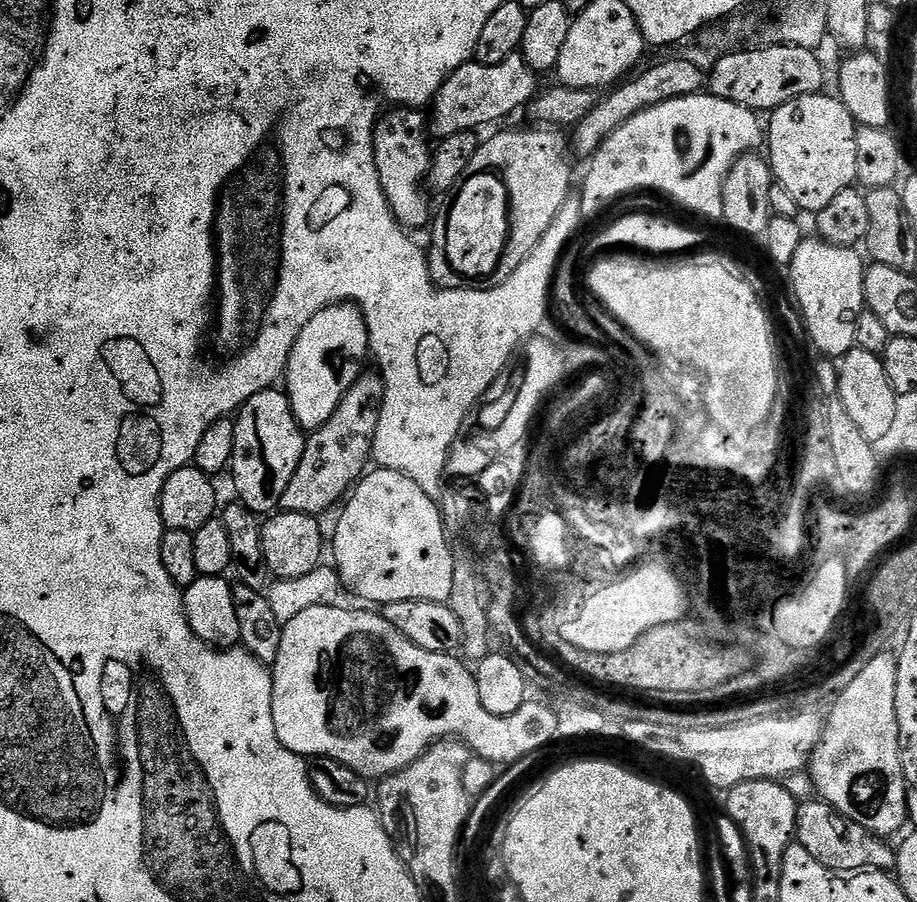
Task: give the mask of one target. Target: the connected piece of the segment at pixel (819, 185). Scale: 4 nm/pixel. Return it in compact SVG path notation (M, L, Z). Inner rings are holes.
M817 94L794 98L771 113L766 124L766 159L772 166L775 183L786 186L798 202L801 213L815 214L842 190L856 184L855 118L835 95Z

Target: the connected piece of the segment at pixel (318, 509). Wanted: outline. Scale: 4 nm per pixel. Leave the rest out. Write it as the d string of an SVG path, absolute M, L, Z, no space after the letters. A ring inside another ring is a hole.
M361 371L350 390L346 390L342 402L338 402L338 410L330 414L330 422L315 428L305 439L302 462L298 462L298 470L294 470L294 478L290 478L286 494L282 494L283 511L323 517L323 512L330 511L336 503L339 505L365 475L384 405L384 378L379 371L371 371Z

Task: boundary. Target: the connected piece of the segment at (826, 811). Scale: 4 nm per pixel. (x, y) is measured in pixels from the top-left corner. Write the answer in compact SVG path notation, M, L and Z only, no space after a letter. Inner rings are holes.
M819 798L803 801L796 810L795 839L822 866L832 872L855 874L865 870L891 873L896 866L896 848L885 837L875 836L866 826L847 820L837 810Z

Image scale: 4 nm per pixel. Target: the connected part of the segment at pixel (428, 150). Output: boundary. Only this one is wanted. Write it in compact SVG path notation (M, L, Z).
M411 106L393 107L385 111L376 122L374 160L378 166L380 185L396 223L408 230L420 228L424 223L425 227L430 220L424 188L432 165L434 148L431 143L428 145L428 140L430 141L430 124L425 113Z

